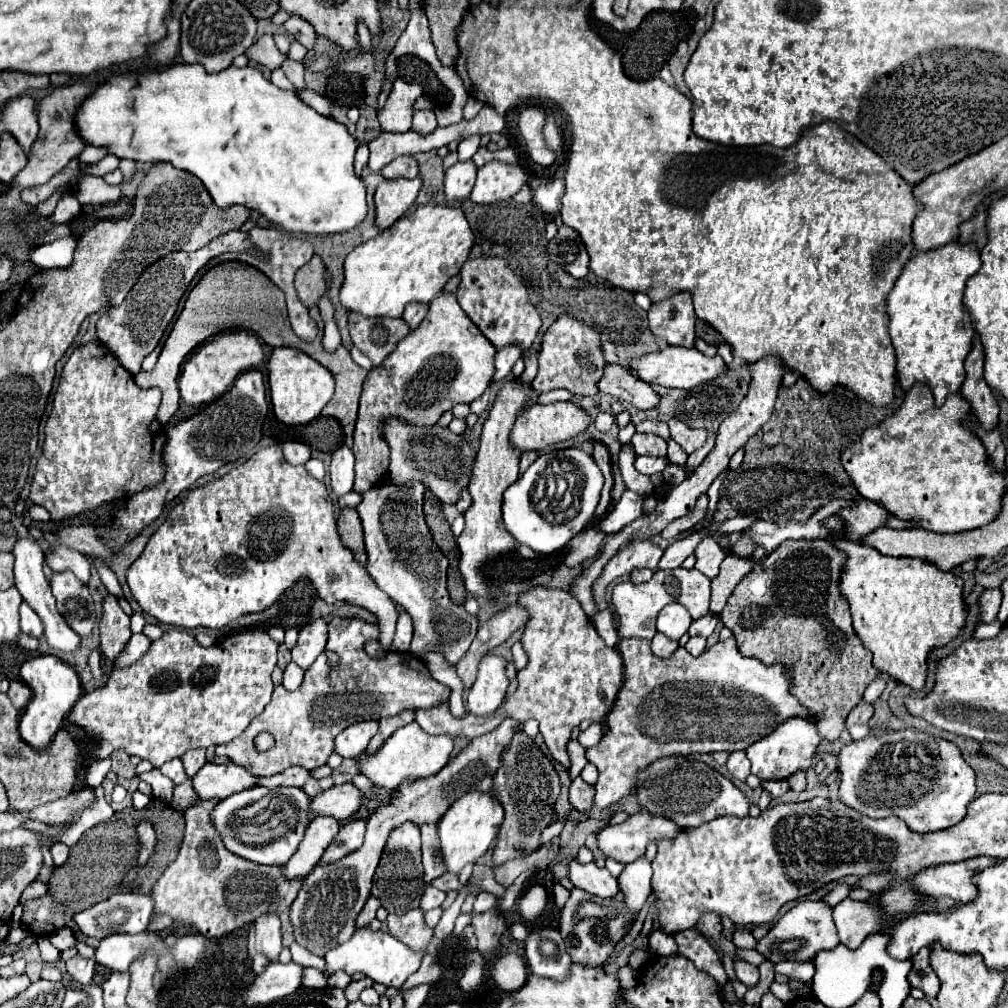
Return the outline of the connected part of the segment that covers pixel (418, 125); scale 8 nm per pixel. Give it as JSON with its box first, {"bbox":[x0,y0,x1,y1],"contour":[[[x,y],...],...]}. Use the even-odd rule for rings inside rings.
{"bbox":[413,109,437,134],"contour":[[[433,109],[421,110],[414,113],[413,130],[421,132],[421,134],[429,134],[435,128],[437,128],[437,120]]]}

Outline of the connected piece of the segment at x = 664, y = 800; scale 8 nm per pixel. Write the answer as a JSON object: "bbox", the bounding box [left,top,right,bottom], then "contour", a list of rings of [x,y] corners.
{"bbox":[633,756,749,828],"contour":[[[667,756],[651,762],[647,770],[639,770],[633,794],[637,804],[643,806],[647,812],[669,818],[681,828],[695,828],[719,816],[749,814],[747,796],[731,780],[727,780],[721,772],[713,770],[705,762],[693,760],[689,756]]]}

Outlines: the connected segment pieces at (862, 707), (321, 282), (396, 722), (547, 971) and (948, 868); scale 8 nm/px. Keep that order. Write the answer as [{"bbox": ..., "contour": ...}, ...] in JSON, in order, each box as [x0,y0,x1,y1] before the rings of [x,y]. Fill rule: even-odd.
[{"bbox":[847,700,873,726],"contour":[[[861,700],[861,702],[855,706],[855,710],[849,714],[849,718],[847,718],[847,726],[857,724],[857,722],[867,724],[871,716],[873,716],[873,704],[869,704],[869,702]]]},{"bbox":[295,256,325,308],"contour":[[[313,256],[295,274],[295,290],[307,308],[315,306],[319,296],[325,292],[325,268],[319,256]]]},{"bbox":[365,710,415,754],"contour":[[[405,710],[405,712],[401,712],[401,714],[393,716],[393,718],[381,718],[381,722],[379,722],[379,732],[377,732],[375,738],[369,742],[369,746],[367,746],[365,752],[373,754],[379,746],[383,746],[383,740],[387,740],[397,728],[401,728],[401,726],[413,722],[413,718],[415,718],[415,716],[413,716],[411,710]]]},{"bbox":[525,928,571,978],"contour":[[[533,928],[525,936],[525,960],[533,974],[545,978],[565,978],[571,958],[555,928]]]},{"bbox":[911,858,1001,902],"contour":[[[971,858],[971,860],[963,860],[957,864],[943,864],[943,866],[935,866],[931,870],[923,870],[919,874],[915,874],[911,878],[911,882],[929,896],[951,896],[953,900],[961,900],[961,902],[971,902],[971,898],[975,898],[977,890],[975,890],[975,882],[973,876],[979,874],[979,870],[985,870],[987,866],[995,866],[995,862],[1001,860],[993,860],[993,858]]]}]

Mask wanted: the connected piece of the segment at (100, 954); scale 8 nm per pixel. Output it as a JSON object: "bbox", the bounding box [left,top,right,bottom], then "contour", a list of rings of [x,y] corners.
{"bbox":[95,934,165,972],"contour":[[[111,934],[107,938],[101,938],[95,948],[95,960],[111,970],[127,972],[131,962],[145,950],[145,948],[157,948],[159,954],[165,954],[163,938],[157,938],[155,934]]]}

